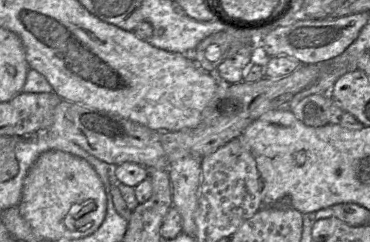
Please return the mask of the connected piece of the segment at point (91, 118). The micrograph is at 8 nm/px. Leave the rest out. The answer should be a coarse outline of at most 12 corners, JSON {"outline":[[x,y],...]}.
{"outline":[[321,77],[223,87],[193,128],[156,131],[62,100],[47,132],[112,165],[203,158]]}

